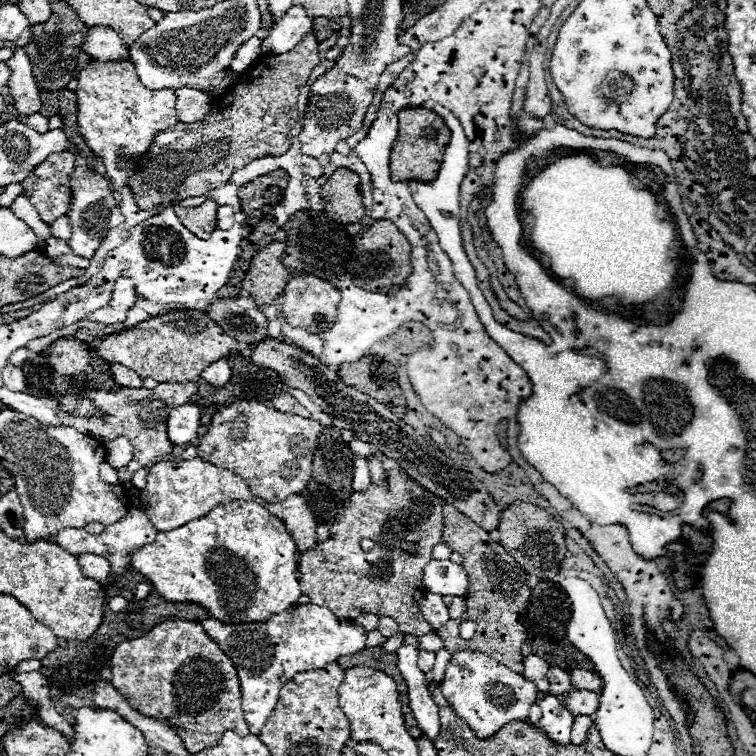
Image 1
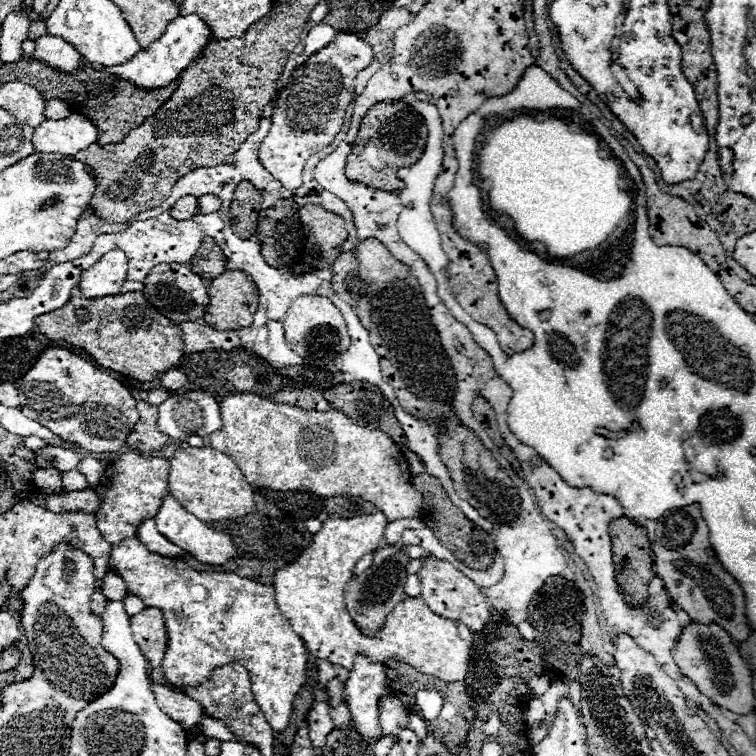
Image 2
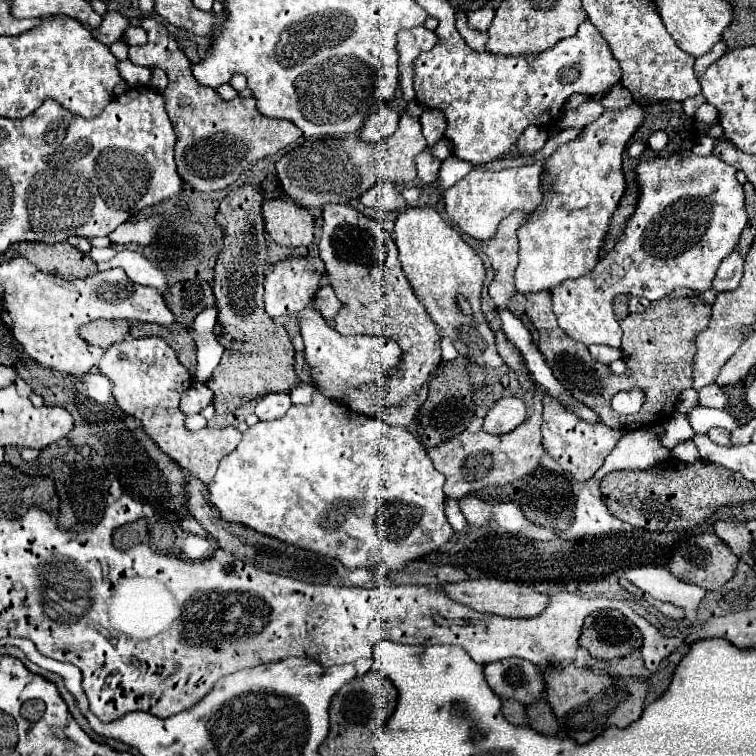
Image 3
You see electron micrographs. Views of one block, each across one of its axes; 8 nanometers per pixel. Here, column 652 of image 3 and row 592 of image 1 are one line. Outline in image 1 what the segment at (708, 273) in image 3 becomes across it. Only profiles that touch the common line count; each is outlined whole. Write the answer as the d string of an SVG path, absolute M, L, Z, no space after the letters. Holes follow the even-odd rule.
M232 500L212 508L200 520L192 520L170 532L158 532L152 544L132 552L130 568L144 574L168 602L198 604L208 612L208 618L216 618L224 624L266 622L272 614L284 612L300 598L296 544L284 524L254 500Z

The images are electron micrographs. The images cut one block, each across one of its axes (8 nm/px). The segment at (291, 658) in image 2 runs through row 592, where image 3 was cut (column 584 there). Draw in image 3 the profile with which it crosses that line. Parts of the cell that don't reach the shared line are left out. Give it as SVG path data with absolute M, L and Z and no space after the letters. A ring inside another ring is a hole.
M638 104L626 110L606 110L594 124L584 128L578 140L562 144L546 158L542 182L548 180L554 194L548 196L536 216L518 230L520 264L514 276L518 292L552 290L568 278L588 274L596 266L612 214L626 190L622 154L642 118L644 110Z

